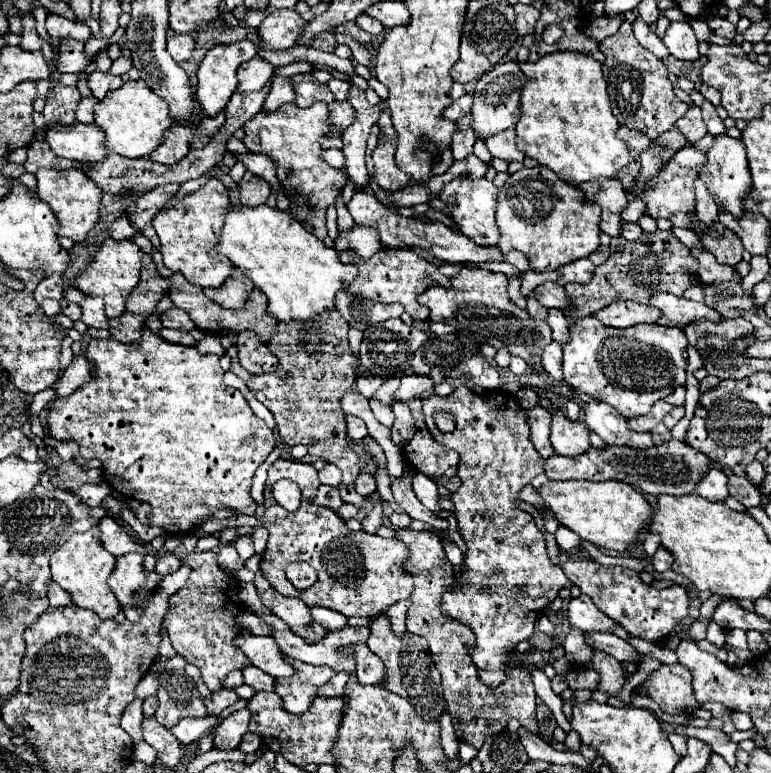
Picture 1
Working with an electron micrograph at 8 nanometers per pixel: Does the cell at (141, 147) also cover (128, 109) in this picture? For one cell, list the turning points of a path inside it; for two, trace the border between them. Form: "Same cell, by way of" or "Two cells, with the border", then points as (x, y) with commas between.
Same cell, by way of (130, 129)

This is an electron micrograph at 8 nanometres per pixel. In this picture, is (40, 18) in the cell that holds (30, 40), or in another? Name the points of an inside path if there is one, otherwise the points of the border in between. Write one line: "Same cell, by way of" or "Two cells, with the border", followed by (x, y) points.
Two cells, with the border (32, 15), (32, 17), (36, 21), (37, 33), (44, 40), (46, 40), (46, 42), (53, 43)

